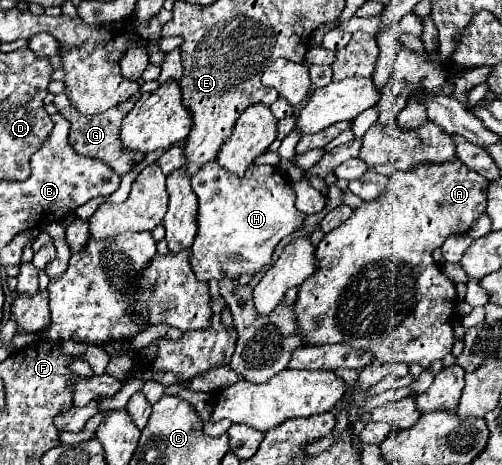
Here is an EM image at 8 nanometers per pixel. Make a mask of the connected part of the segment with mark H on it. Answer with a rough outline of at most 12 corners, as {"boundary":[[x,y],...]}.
{"boundary":[[212,161],[190,265],[206,283],[272,263],[306,219],[270,165]]}

